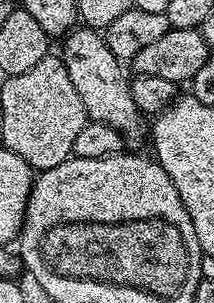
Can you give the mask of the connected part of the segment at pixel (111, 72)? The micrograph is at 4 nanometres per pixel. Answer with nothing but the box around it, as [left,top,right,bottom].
[63,28,142,139]

